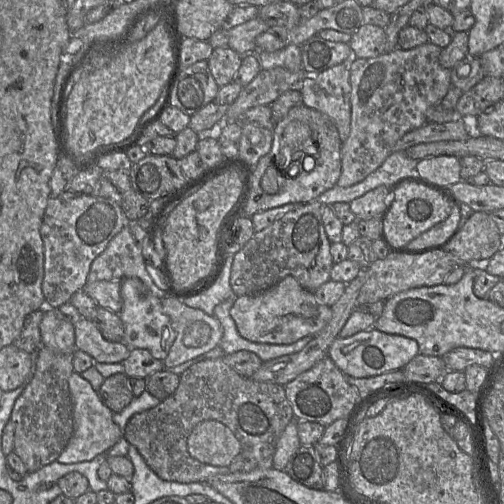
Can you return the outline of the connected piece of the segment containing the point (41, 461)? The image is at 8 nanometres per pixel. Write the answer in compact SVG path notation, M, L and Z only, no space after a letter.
M41 346L35 353L34 371L16 399L10 420L14 423L14 448L29 472L54 462L74 432L69 377L74 372L72 354L58 353Z

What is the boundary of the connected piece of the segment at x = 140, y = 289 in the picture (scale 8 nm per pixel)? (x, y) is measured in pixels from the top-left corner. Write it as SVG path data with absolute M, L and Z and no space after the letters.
M137 277L121 280L121 296L123 307L119 316L124 325L123 341L131 349L148 349L155 358L164 361L176 339L176 331L170 317L163 310L162 297L153 293Z

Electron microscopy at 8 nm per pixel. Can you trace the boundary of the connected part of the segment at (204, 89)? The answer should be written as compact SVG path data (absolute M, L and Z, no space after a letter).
M207 60L198 61L182 69L172 90L170 105L192 116L215 100L219 88Z

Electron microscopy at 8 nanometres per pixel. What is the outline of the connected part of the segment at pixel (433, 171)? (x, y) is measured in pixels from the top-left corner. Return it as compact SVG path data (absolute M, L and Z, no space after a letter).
M439 155L420 159L418 175L437 184L452 186L460 182L461 160L455 155Z

